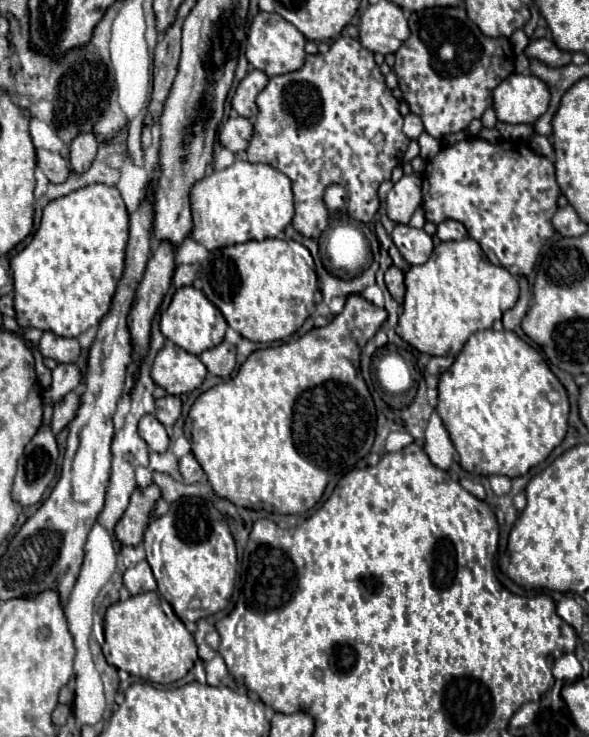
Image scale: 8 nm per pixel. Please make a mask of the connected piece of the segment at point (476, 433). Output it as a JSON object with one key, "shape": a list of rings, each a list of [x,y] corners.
{"shape":[[[476,331],[456,357],[452,369],[440,377],[438,405],[444,427],[460,455],[460,465],[468,473],[476,475],[526,475],[530,467],[542,463],[566,435],[568,421],[568,397],[558,377],[548,369],[542,355],[524,343],[512,331]]]}

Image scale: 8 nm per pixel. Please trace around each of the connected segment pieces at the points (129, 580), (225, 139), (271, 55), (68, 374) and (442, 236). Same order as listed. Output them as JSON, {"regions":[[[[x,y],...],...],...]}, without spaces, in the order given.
{"regions":[[[[140,561],[134,567],[128,567],[124,573],[124,585],[132,595],[156,591],[156,579],[152,575],[152,569],[146,561]]],[[[232,115],[232,117],[224,123],[224,127],[222,127],[218,139],[220,139],[220,143],[222,143],[224,147],[228,147],[232,153],[240,153],[240,151],[248,149],[248,143],[250,143],[252,133],[254,133],[254,131],[252,131],[252,123],[250,123],[246,117]]],[[[260,11],[250,25],[246,57],[254,69],[260,69],[268,77],[274,77],[274,75],[296,71],[304,65],[304,57],[306,57],[304,43],[306,43],[306,37],[292,23],[288,23],[284,17],[280,17],[278,13]]],[[[60,363],[54,371],[52,371],[52,387],[48,391],[44,391],[44,403],[56,403],[60,401],[68,391],[76,389],[76,385],[80,383],[80,369],[76,363]]],[[[444,221],[438,225],[438,239],[440,241],[452,241],[452,239],[464,239],[468,237],[468,231],[464,229],[464,225],[460,225],[458,221]]]]}

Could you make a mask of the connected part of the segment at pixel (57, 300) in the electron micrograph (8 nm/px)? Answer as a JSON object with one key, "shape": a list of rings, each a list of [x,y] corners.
{"shape":[[[94,183],[76,189],[64,197],[52,199],[42,215],[40,229],[34,233],[32,243],[10,259],[14,279],[14,309],[20,327],[36,327],[52,331],[60,337],[78,337],[80,333],[96,327],[108,313],[116,285],[124,273],[124,253],[128,243],[128,213],[116,187]]]}

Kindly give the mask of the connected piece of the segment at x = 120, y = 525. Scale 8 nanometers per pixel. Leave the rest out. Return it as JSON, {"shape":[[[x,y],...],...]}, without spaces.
{"shape":[[[148,485],[144,489],[136,489],[130,497],[130,505],[124,511],[124,515],[120,517],[120,521],[116,523],[116,537],[122,545],[138,545],[142,543],[144,537],[144,529],[148,525],[150,513],[154,509],[154,503],[160,497],[160,489],[158,485]]]}

